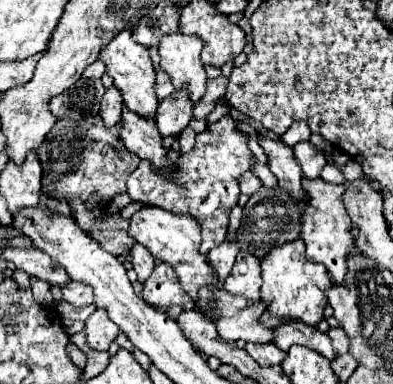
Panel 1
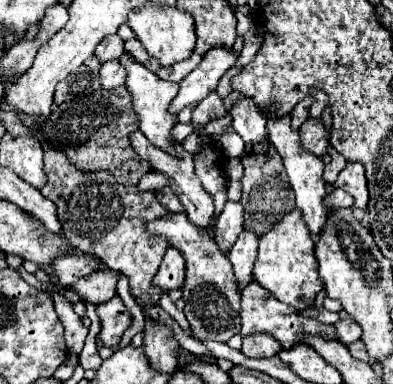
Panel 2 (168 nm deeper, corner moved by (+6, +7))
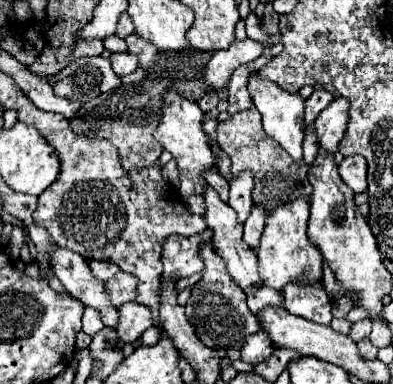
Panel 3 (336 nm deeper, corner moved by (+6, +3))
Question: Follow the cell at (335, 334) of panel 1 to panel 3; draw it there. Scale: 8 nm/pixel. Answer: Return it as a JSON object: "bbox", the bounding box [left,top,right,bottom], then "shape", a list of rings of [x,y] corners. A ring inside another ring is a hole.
{"bbox":[350,320,372,342],"shape":[[[360,320],[360,322],[356,322],[356,324],[352,324],[352,330],[350,330],[350,338],[354,340],[354,342],[358,342],[358,340],[362,340],[362,338],[368,338],[370,336],[370,330],[372,330],[372,320]]]}

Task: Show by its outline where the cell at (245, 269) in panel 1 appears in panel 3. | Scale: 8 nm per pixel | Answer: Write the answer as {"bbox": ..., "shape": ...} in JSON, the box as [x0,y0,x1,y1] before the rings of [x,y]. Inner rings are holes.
{"bbox":[244,208,266,250],"shape":[[[252,208],[248,220],[244,222],[244,242],[256,250],[258,248],[258,242],[260,242],[260,236],[262,236],[262,230],[264,230],[264,222],[266,222],[266,216],[264,212],[260,212],[260,208]]]}

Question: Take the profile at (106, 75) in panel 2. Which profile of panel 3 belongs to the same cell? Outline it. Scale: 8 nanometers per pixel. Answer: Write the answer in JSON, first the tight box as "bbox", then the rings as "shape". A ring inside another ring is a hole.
{"bbox":[110,52,138,76],"shape":[[[124,52],[124,54],[112,54],[110,56],[110,64],[112,64],[112,70],[114,70],[116,76],[132,74],[138,68],[136,56],[130,56],[128,52]]]}

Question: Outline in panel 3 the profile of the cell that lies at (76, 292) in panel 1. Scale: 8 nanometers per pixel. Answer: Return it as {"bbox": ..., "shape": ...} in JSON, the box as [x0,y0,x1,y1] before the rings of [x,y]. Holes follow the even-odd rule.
{"bbox":[104,272,136,306],"shape":[[[118,272],[104,286],[106,286],[106,292],[110,296],[110,302],[114,306],[120,306],[124,302],[132,302],[136,298],[136,294],[134,294],[134,290],[136,290],[136,278],[132,274]]]}

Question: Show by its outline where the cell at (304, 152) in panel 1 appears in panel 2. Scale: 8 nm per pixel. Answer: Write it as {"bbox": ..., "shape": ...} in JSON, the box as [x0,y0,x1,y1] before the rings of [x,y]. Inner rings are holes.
{"bbox":[300,118,330,156],"shape":[[[308,118],[302,126],[300,126],[300,138],[302,138],[302,146],[304,150],[316,154],[316,156],[324,156],[328,152],[328,144],[330,144],[330,132],[328,128],[322,124],[322,120],[312,120]]]}

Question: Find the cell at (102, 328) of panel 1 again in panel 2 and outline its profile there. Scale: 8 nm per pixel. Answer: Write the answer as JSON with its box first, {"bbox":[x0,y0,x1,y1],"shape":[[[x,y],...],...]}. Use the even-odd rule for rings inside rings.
{"bbox":[96,296,132,346],"shape":[[[114,296],[112,300],[98,304],[96,312],[102,320],[102,328],[100,328],[100,340],[104,346],[116,346],[122,340],[124,330],[130,326],[132,316],[126,310],[126,306],[122,304],[120,296]]]}

